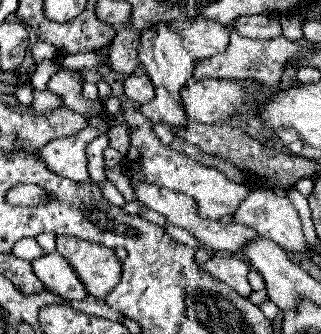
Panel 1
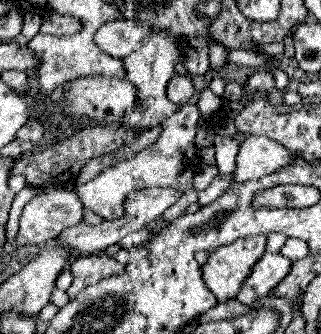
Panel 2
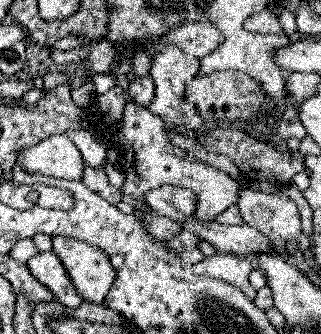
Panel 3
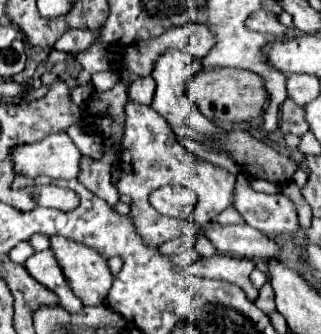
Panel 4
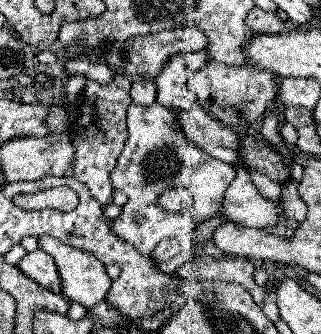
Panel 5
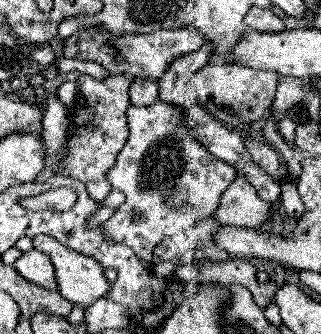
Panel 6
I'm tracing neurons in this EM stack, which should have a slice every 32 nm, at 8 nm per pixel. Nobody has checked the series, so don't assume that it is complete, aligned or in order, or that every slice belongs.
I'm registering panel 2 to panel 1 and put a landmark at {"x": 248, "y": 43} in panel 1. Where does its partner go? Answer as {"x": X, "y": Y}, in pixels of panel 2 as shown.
{"x": 72, "y": 43}

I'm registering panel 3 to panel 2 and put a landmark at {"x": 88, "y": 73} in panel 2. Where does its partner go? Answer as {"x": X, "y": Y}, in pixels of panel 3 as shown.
{"x": 232, "y": 73}

